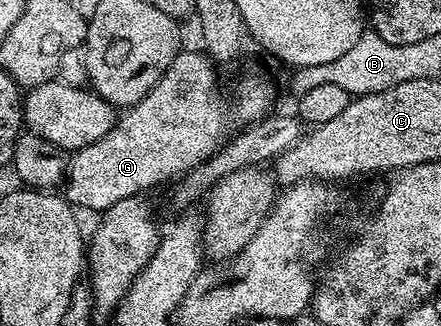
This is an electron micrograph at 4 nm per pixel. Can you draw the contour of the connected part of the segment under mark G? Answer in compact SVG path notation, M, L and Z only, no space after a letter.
M186 49L179 52L155 86L135 106L129 107L123 113L126 114L123 118L121 115L115 121L108 136L100 136L96 144L88 144L88 148L73 151L64 179L66 201L78 208L87 206L90 210L101 212L112 208L116 200L145 195L152 186L168 178L177 179L187 170L211 158L224 142L224 106L216 90L214 69L215 65L205 53L197 54L194 50Z

